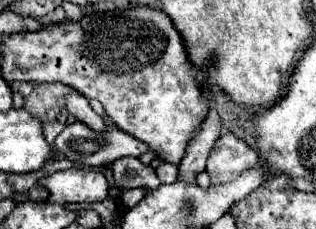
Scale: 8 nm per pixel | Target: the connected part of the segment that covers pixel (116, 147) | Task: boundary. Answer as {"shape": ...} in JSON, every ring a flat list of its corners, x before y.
{"shape":[[74,122,74,124,66,126,66,128,56,136,56,140,54,140,54,150,56,150,58,156,68,158,68,160,72,160,72,162,80,162,80,164,84,164,84,166,100,168,100,166,104,166,104,164,108,166,108,164,112,164,114,160,124,158,124,156,136,156,136,158,138,158,140,154,148,152,148,144,142,144,140,140,134,140,132,136,124,134,122,130,118,130,118,128,114,128,114,126,110,126,108,142,106,142,106,140,104,140,102,136,98,136,94,130,86,128,86,126,80,124,80,122]]}

